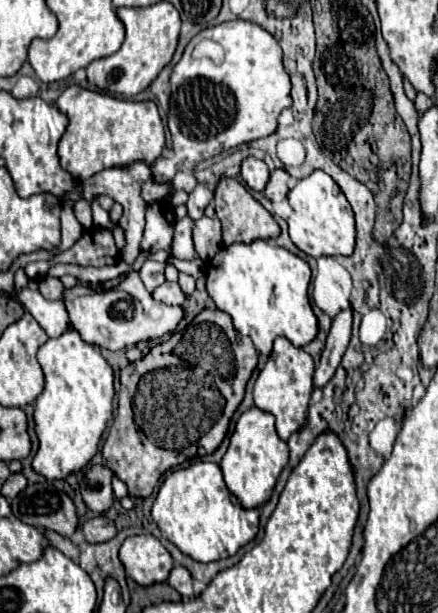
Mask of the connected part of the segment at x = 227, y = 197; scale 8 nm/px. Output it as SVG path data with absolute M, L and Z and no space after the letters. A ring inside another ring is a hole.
M220 179L216 185L216 217L222 223L224 245L250 243L254 239L274 239L280 233L274 217L248 193L248 189L236 179Z

